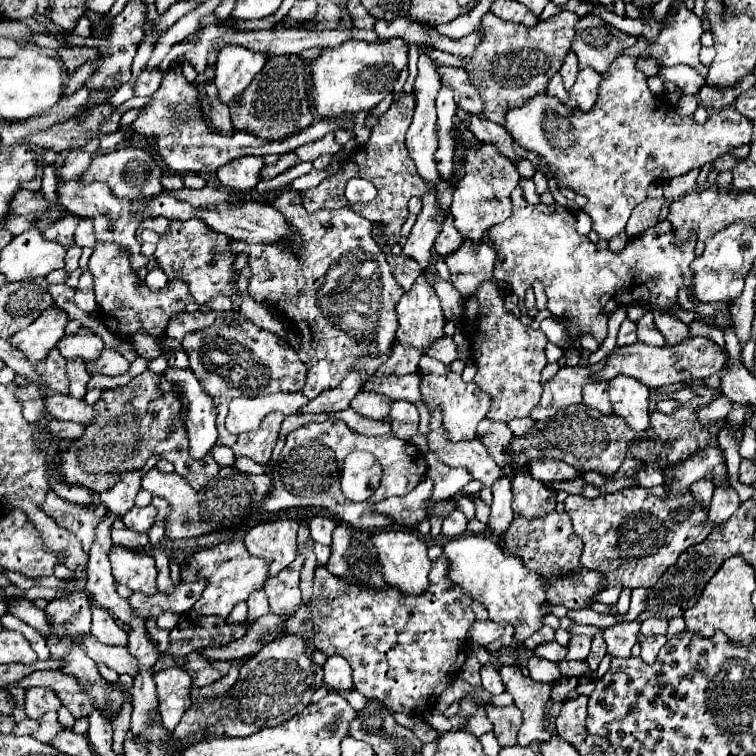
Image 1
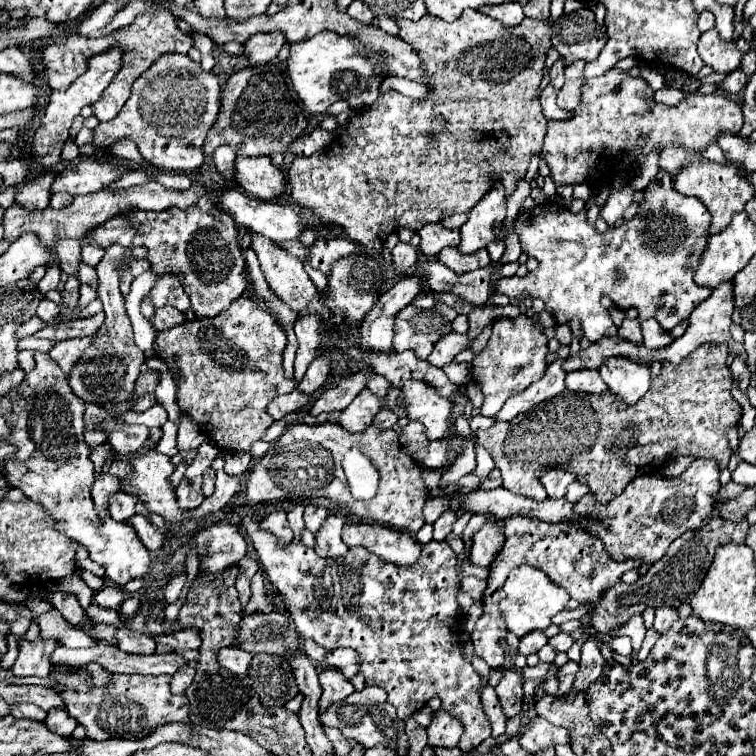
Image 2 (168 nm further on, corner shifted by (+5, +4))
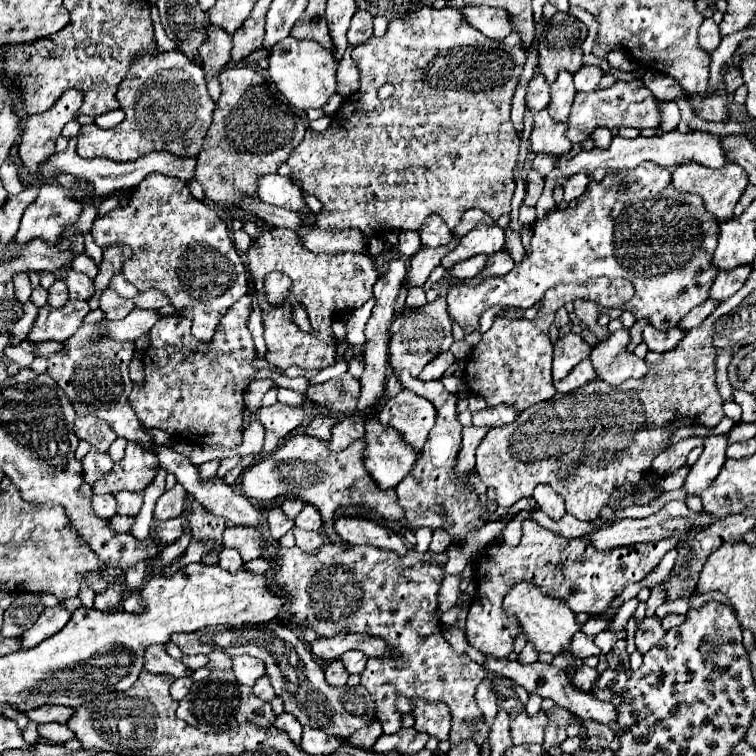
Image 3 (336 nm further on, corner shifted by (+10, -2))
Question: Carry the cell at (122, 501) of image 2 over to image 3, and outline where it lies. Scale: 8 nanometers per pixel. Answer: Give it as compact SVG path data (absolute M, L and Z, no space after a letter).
M110 494L92 496L92 512L102 518L112 518L116 514L116 498Z

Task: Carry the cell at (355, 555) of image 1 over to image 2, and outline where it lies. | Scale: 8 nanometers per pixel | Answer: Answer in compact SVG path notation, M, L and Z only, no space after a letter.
M329 516L319 534L315 536L317 540L317 546L315 546L315 552L323 558L335 558L335 556L343 556L349 552L349 548L345 546L345 542L341 540L341 530L343 530L343 516Z

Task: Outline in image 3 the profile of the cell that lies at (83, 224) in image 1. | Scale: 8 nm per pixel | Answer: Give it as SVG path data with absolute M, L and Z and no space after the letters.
M80 254L80 256L76 256L76 258L70 262L70 268L72 268L72 270L76 270L76 272L82 272L82 274L86 274L90 280L94 280L94 276L98 274L98 270L96 270L96 266L94 266L92 258L88 258L86 254Z

